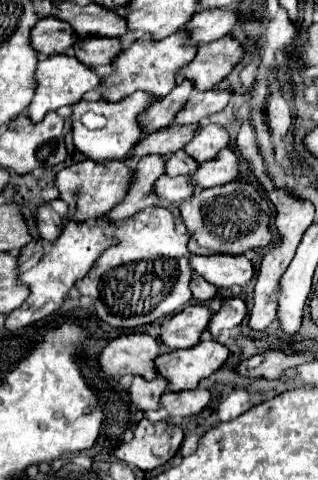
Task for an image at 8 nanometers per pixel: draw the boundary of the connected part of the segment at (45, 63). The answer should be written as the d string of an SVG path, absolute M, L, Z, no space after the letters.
M64 53L40 59L40 65L36 69L36 79L38 79L36 97L32 99L32 103L28 107L28 115L34 123L42 121L48 111L56 111L64 105L74 105L74 103L82 101L84 93L92 91L100 83L100 75L90 65L84 65L74 55L64 55Z

